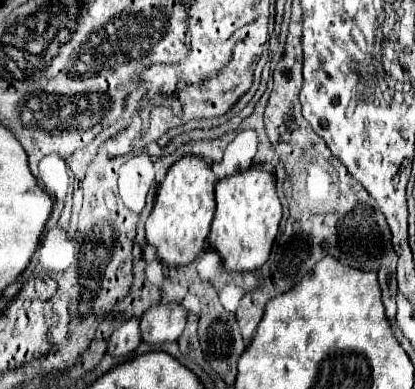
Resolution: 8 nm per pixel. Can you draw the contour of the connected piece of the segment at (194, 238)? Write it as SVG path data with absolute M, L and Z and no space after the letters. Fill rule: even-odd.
M195 155L179 159L167 171L167 177L159 185L153 211L145 223L147 243L157 249L159 259L167 267L185 267L203 251L215 213L215 183L217 177L213 175L211 165Z

